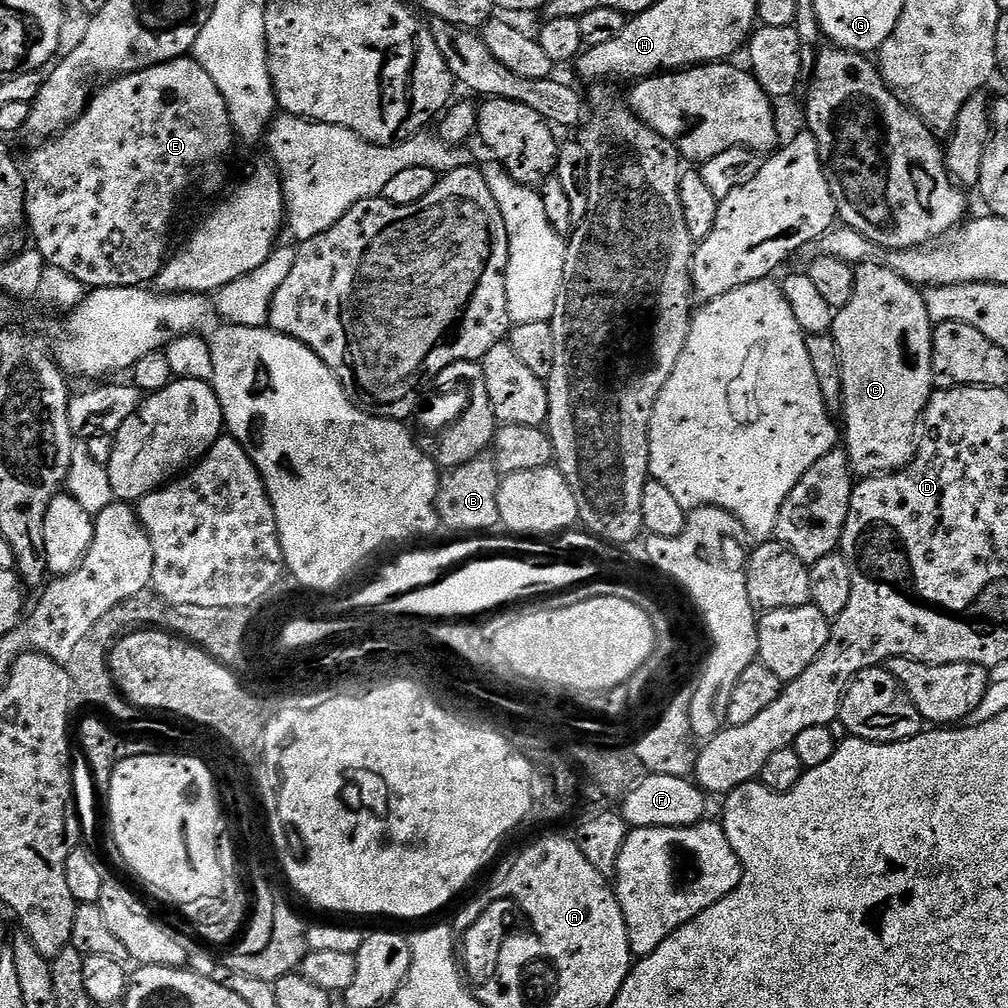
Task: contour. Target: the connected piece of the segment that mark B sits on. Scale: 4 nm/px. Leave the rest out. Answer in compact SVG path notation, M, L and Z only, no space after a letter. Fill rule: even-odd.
M488 454L447 469L440 477L440 489L436 495L436 513L440 515L440 524L452 532L464 532L460 534L480 534L476 532L488 532L497 527L500 524L498 490L501 479L495 459Z

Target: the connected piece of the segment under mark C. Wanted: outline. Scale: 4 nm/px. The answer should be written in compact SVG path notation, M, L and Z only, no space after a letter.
M883 262L861 264L853 275L850 302L839 309L833 318L830 335L840 356L842 378L842 444L848 454L849 465L857 477L883 476L886 472L899 472L916 455L918 425L928 405L934 385L932 383L932 320L926 312L923 291L906 282Z

